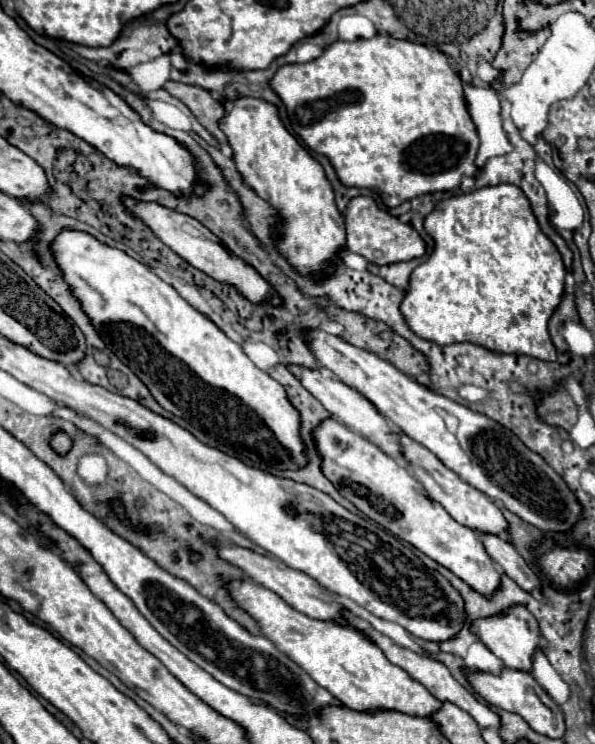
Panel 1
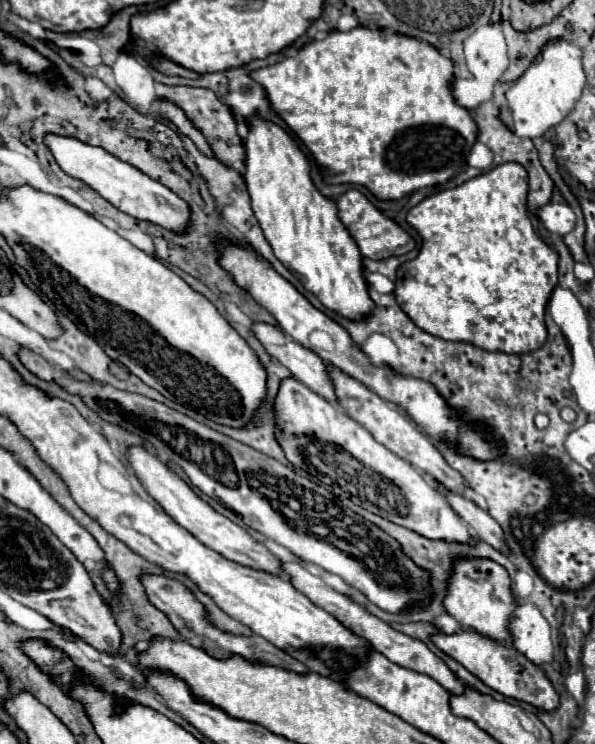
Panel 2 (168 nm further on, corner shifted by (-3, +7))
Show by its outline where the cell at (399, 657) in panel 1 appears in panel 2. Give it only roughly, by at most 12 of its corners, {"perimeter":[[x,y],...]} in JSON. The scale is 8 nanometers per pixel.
{"perimeter":[[295,561],[281,573],[389,661],[455,695],[463,683],[425,643],[327,587]]}

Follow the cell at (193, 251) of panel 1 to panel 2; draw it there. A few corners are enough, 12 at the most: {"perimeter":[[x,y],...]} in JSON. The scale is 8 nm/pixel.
{"perimeter":[[47,133],[57,165],[135,219],[185,231],[189,205],[103,147]]}

